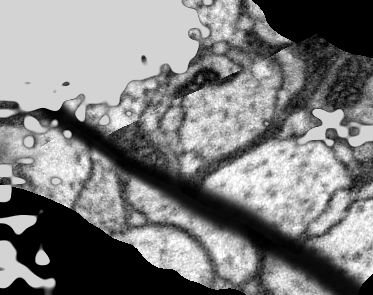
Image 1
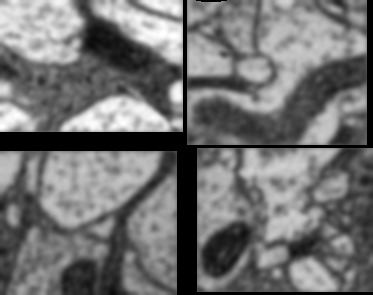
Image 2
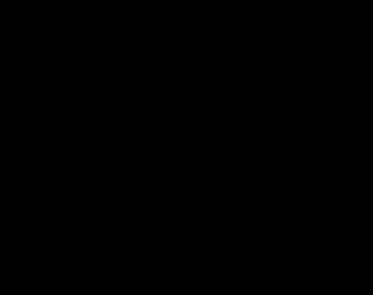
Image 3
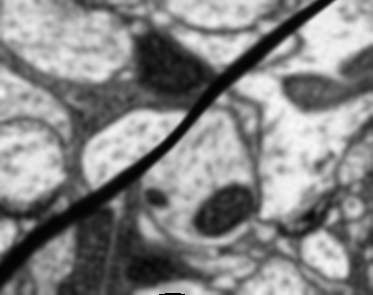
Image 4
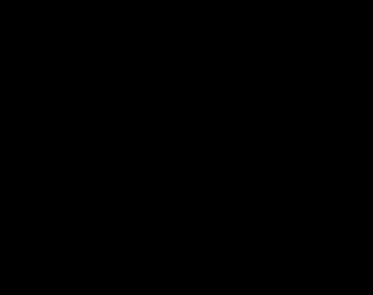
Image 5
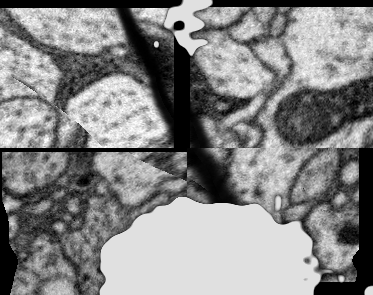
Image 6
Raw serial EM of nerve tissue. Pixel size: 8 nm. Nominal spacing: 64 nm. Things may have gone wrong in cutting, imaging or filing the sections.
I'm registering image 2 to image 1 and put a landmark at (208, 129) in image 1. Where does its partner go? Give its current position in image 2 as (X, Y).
(204, 195)

